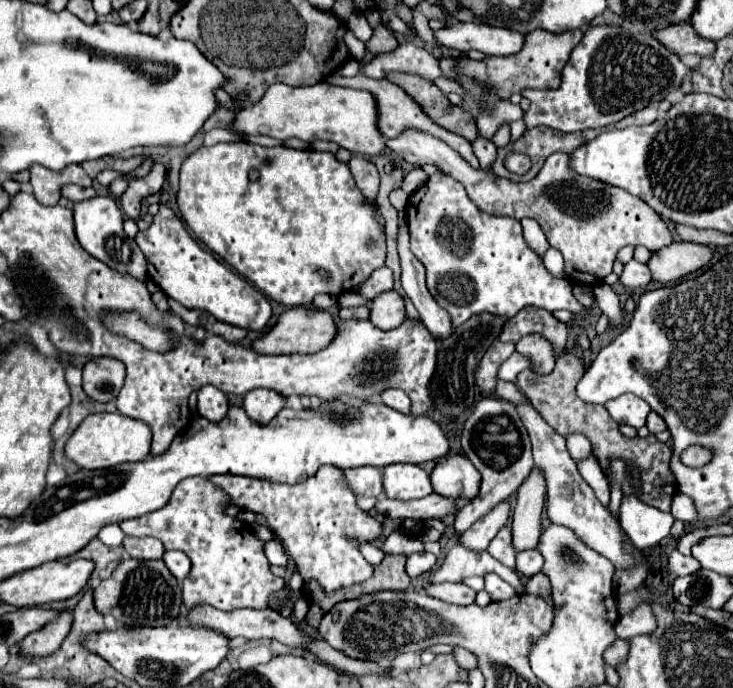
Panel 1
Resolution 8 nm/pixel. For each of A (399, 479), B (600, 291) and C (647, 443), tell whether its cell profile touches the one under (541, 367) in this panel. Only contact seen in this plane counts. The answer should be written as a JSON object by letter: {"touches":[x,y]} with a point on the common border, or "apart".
{"A":"apart","B":"apart","C":{"touches":[546,374]}}

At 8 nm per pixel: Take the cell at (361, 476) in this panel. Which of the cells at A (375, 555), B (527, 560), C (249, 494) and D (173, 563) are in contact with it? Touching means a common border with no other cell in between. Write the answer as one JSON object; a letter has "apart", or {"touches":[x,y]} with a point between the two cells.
{"A":"apart","B":"apart","C":{"touches":[345,485]},"D":"apart"}

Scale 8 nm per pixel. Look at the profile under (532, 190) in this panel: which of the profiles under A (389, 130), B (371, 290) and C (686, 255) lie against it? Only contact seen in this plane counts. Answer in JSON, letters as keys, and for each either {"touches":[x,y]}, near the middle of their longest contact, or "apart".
{"A":{"touches":[447,144]},"B":"apart","C":{"touches":[663,247]}}

